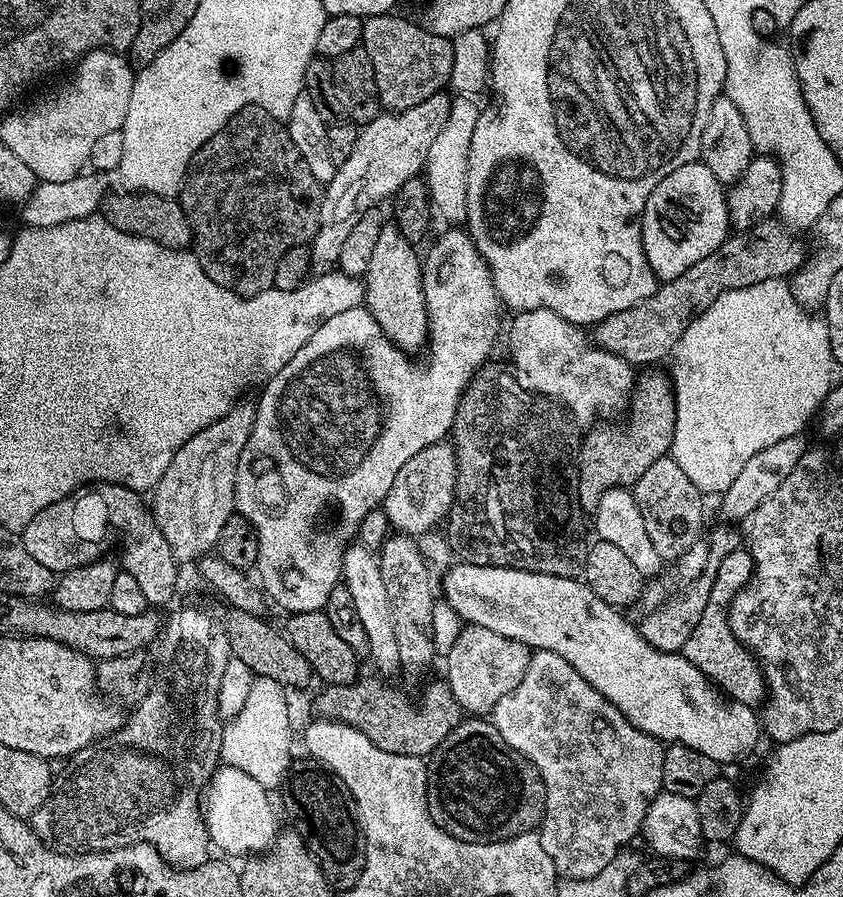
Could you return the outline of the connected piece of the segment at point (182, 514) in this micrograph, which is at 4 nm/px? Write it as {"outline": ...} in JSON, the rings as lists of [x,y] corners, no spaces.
{"outline":[[[237,402],[218,422],[210,422],[198,434],[194,434],[170,458],[166,474],[150,492],[152,517],[158,530],[172,547],[177,561],[195,561],[216,548],[219,534],[236,506],[236,475],[242,450],[252,433],[256,405]]]}

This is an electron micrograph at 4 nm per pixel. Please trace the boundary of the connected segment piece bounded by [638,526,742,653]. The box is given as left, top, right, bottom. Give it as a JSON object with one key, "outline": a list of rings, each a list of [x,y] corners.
{"outline":[[[724,527],[728,528],[716,528],[712,532],[712,537],[707,537],[708,567],[689,583],[692,585],[680,597],[670,597],[657,612],[652,612],[644,621],[639,621],[638,627],[642,638],[646,638],[646,642],[650,642],[650,646],[654,646],[659,652],[683,653],[686,646],[686,638],[690,638],[690,634],[694,634],[694,626],[698,626],[698,618],[710,598],[712,580],[716,577],[715,569],[722,562],[722,558],[726,558],[726,554],[730,554],[734,549],[741,547],[741,537],[739,540],[736,537],[735,530],[732,529],[735,527]]]}

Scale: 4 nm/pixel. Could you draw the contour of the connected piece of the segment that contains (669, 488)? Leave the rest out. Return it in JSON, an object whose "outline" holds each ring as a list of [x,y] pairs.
{"outline":[[[671,455],[658,458],[658,462],[654,462],[654,466],[650,466],[650,470],[642,474],[642,478],[638,478],[638,482],[631,489],[631,494],[636,500],[638,510],[642,510],[642,522],[646,522],[646,534],[650,534],[650,542],[654,545],[654,550],[658,550],[661,561],[679,561],[680,556],[686,554],[686,550],[693,548],[701,539],[700,531],[704,528],[705,497],[700,488],[694,486],[690,478],[686,478],[682,466],[678,466],[678,462],[674,462]]]}

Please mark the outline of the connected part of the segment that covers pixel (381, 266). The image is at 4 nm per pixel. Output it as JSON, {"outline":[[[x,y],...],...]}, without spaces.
{"outline":[[[385,223],[378,243],[374,245],[374,255],[370,266],[362,277],[364,285],[363,307],[382,326],[386,338],[409,354],[423,349],[429,343],[428,303],[424,297],[424,269],[421,257],[416,257],[417,249],[404,237],[404,231],[395,223]]]}

